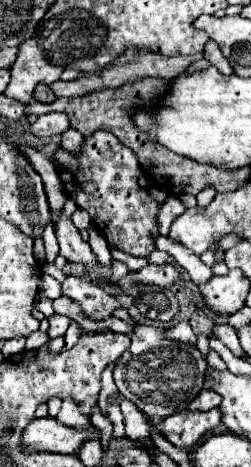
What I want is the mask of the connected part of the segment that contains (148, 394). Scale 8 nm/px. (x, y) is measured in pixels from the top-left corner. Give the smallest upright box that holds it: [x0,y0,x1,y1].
[114,324,208,420]

